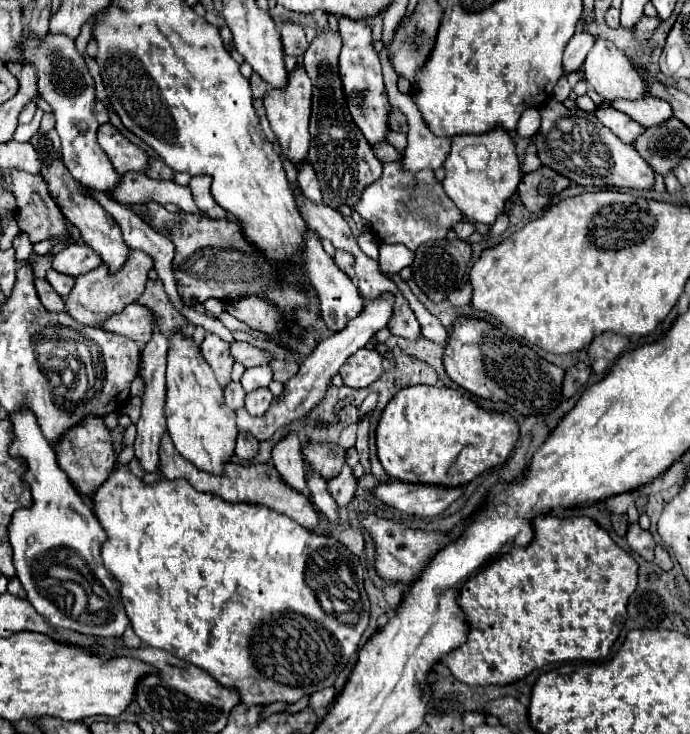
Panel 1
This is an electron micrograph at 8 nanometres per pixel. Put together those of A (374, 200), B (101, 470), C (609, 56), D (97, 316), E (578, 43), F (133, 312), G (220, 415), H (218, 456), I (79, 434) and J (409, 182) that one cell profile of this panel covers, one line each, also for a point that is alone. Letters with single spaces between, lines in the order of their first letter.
A J
B I
C
D
E
F
G H

